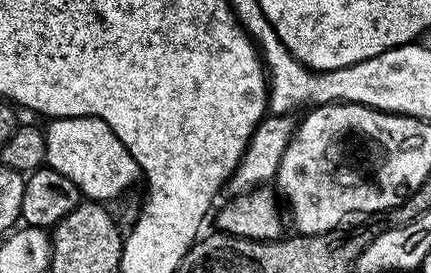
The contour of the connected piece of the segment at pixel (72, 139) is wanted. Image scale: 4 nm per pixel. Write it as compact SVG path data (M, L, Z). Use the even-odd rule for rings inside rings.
M58 117L47 122L46 139L47 168L66 175L74 187L78 187L87 200L109 203L119 193L130 188L142 174L134 155L126 151L122 139L110 131L110 127L97 117Z

